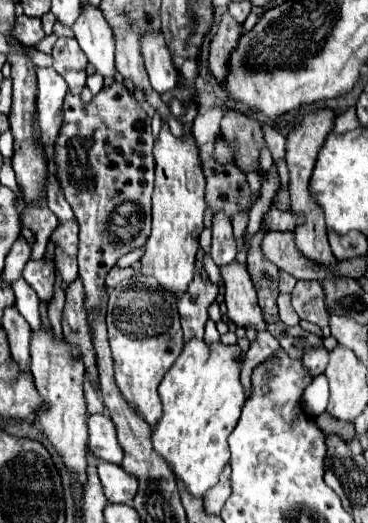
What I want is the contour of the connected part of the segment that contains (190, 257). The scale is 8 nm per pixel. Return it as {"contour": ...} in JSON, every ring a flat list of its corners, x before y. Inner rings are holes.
{"contour":[[163,124,155,154,155,190,153,190,153,228,143,246,141,274,155,278,163,288,181,296,195,278,195,256,203,232,203,190,205,178,199,168,197,146,193,140,179,142]]}

